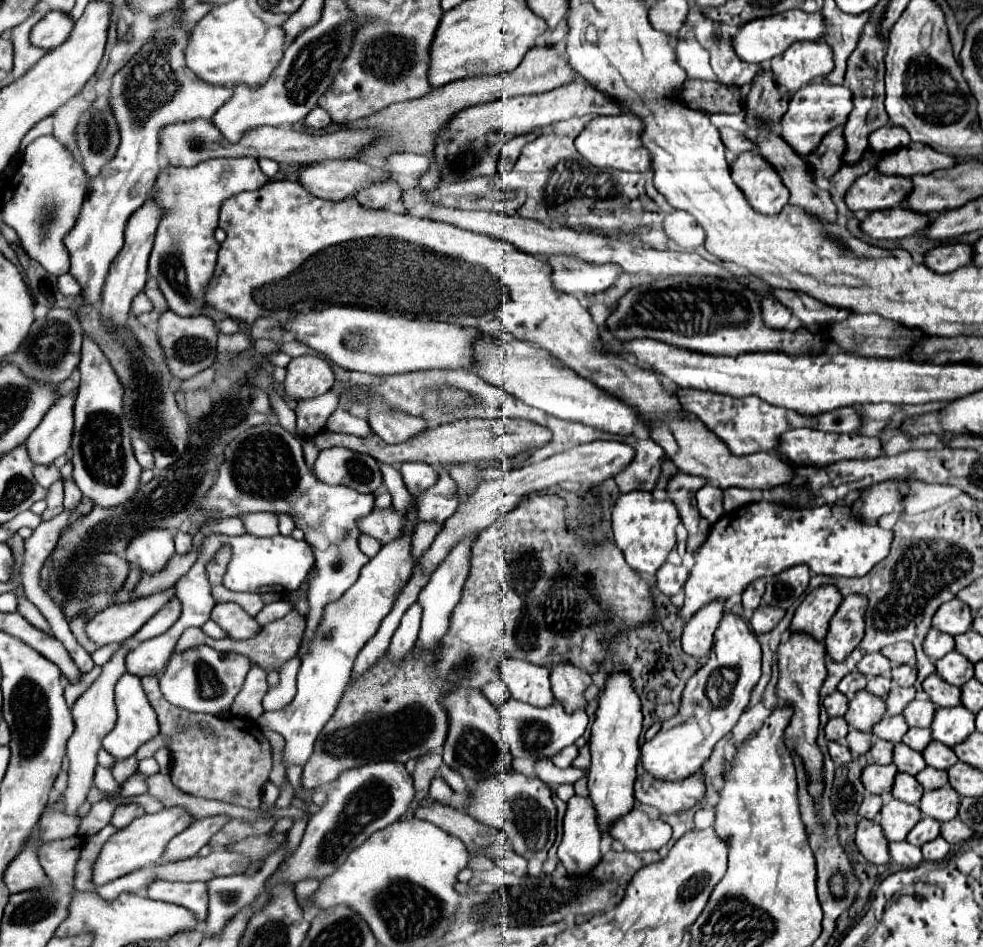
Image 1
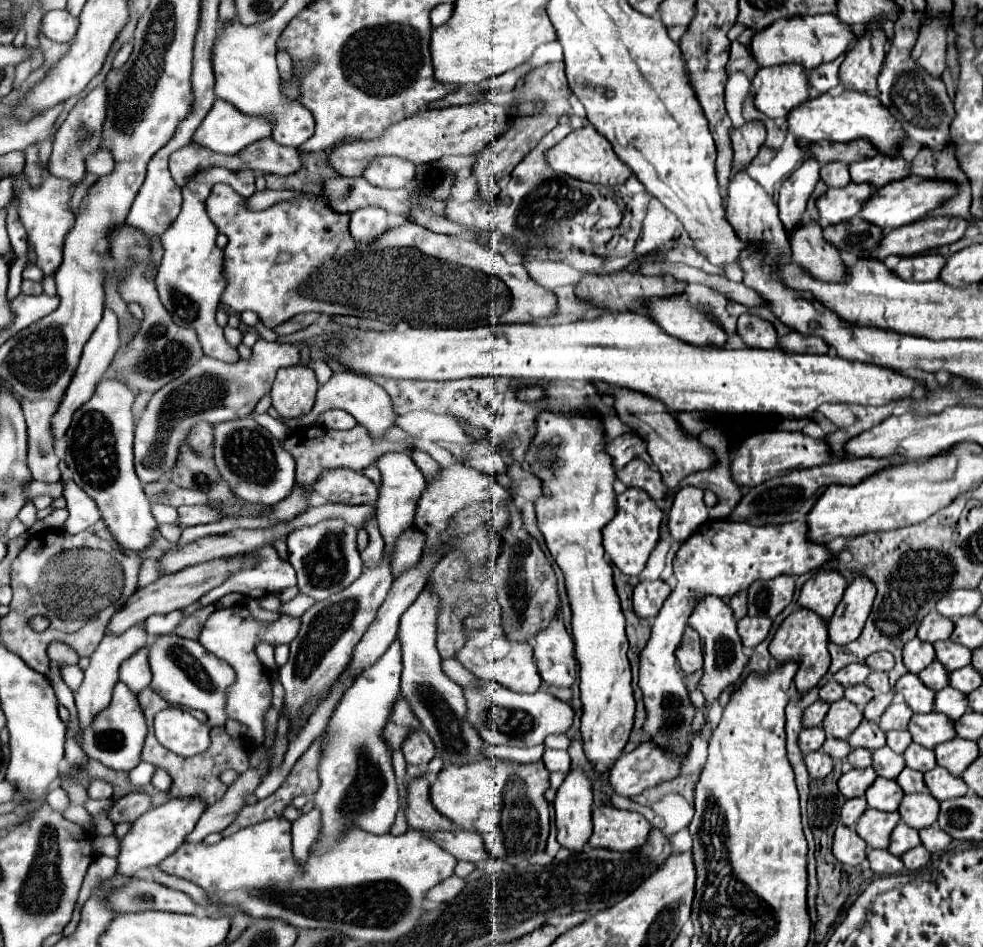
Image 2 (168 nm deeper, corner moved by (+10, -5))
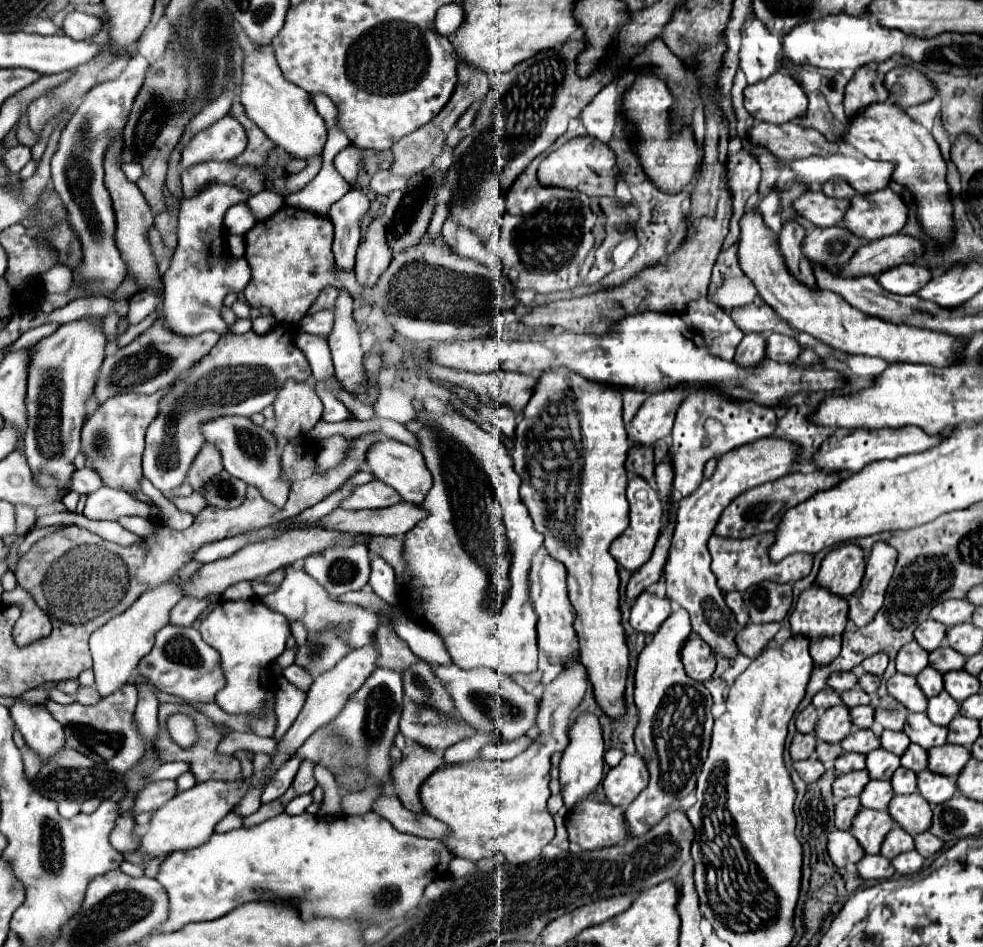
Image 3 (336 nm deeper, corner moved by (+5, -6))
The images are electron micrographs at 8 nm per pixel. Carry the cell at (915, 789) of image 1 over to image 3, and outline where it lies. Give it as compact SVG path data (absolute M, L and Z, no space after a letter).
M870 780L864 786L864 792L860 794L860 804L864 808L872 808L872 810L886 810L888 802L892 800L892 796L894 796L894 792L892 792L890 782Z

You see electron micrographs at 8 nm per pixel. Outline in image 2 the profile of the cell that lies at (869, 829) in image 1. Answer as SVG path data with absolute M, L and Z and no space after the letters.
M839 825L835 831L833 855L845 865L863 865L867 861L867 843L853 829Z

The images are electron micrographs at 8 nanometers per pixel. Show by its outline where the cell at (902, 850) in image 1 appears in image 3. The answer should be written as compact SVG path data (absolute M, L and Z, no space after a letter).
M880 854L864 856L856 866L858 866L858 874L862 880L888 880L896 874L890 860L886 860Z

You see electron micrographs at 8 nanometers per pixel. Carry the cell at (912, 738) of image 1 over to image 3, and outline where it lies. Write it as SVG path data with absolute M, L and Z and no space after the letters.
M884 730L880 734L880 746L888 752L894 752L896 756L902 756L902 752L908 748L910 740L902 734L902 732L892 732L892 730Z

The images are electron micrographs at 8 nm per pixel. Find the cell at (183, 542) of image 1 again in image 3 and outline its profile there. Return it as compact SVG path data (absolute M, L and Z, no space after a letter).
M141 481L142 492L151 498L156 506L160 506L162 510L162 518L164 518L164 524L168 524L170 528L176 528L176 530L184 530L192 524L194 516L188 514L188 512L182 512L178 510L170 500L168 500L159 490L157 490L149 481Z

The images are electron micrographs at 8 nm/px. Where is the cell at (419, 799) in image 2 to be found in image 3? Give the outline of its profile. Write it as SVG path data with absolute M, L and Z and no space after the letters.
M408 744L402 760L398 764L392 764L390 780L396 796L408 810L412 812L424 812L420 808L420 798L416 792L420 790L420 784L444 764L444 752L442 750L430 750L422 744Z

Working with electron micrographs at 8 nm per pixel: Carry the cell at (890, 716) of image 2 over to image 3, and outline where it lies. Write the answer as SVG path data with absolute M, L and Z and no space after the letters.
M884 696L884 698L880 698L880 702L876 704L874 720L876 720L876 724L880 724L882 728L902 730L902 728L904 728L906 714L908 714L908 710L906 710L900 702L892 700L892 696Z

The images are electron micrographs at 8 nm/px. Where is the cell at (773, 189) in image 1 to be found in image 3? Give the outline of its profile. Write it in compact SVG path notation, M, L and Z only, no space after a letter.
M748 210L744 220L740 222L740 266L746 276L754 282L760 298L782 316L792 328L806 332L820 342L848 352L848 354L866 354L878 356L886 362L926 362L938 368L952 364L952 360L960 360L960 348L964 348L966 338L950 338L942 332L932 332L924 328L914 328L908 324L892 324L884 320L876 320L876 316L864 316L862 312L854 312L850 304L846 304L840 296L824 290L810 290L800 284L788 268L784 268L784 258L780 256L780 248L772 242L770 228L762 222L762 218Z

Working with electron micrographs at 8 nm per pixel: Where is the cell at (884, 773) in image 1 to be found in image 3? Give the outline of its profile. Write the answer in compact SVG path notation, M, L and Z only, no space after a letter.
M854 770L854 772L846 772L840 774L834 784L832 784L832 794L836 796L836 800L846 798L846 796L860 796L864 784L870 782L870 776L866 770Z

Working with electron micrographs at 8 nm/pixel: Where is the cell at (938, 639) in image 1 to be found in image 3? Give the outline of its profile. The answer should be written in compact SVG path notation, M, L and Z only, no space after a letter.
M914 640L900 648L900 652L896 654L896 670L900 674L916 676L924 666L928 666L928 654Z

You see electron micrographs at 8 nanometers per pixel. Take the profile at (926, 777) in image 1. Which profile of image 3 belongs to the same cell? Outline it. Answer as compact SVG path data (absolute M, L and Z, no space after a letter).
M898 768L890 778L894 794L914 794L916 792L916 774L906 768Z

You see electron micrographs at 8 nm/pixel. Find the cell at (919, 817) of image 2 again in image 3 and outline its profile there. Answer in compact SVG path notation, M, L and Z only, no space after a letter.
M918 792L908 796L894 796L888 804L888 814L912 836L928 830L928 824L932 820L930 804Z

